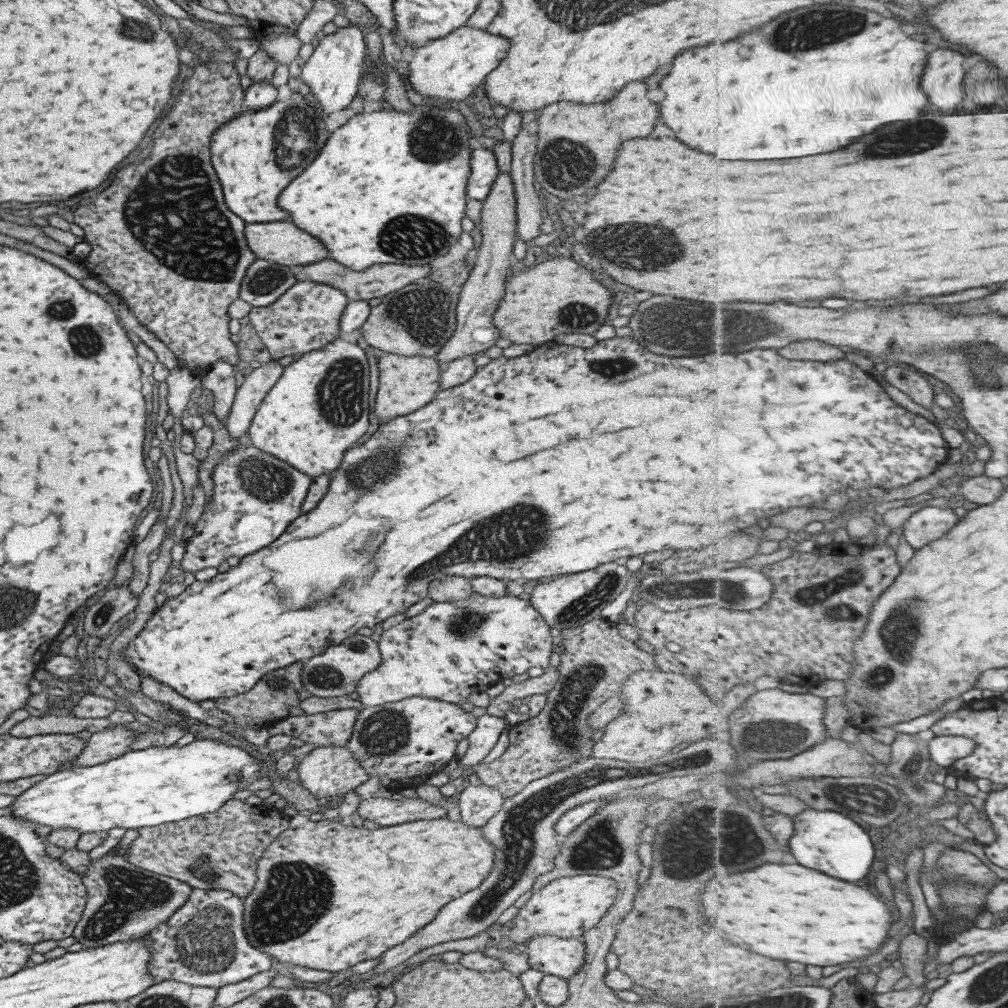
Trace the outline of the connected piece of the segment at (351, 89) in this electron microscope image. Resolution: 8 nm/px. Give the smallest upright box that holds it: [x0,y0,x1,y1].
[299,25,365,118]

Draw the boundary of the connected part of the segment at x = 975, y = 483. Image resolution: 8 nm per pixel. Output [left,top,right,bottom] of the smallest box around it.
[959,474,1005,506]

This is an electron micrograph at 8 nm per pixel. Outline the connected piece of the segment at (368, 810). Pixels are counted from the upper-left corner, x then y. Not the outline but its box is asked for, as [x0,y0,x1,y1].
[355,798,446,827]

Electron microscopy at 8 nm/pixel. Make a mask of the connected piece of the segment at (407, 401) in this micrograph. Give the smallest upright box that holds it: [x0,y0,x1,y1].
[373,353,442,420]

